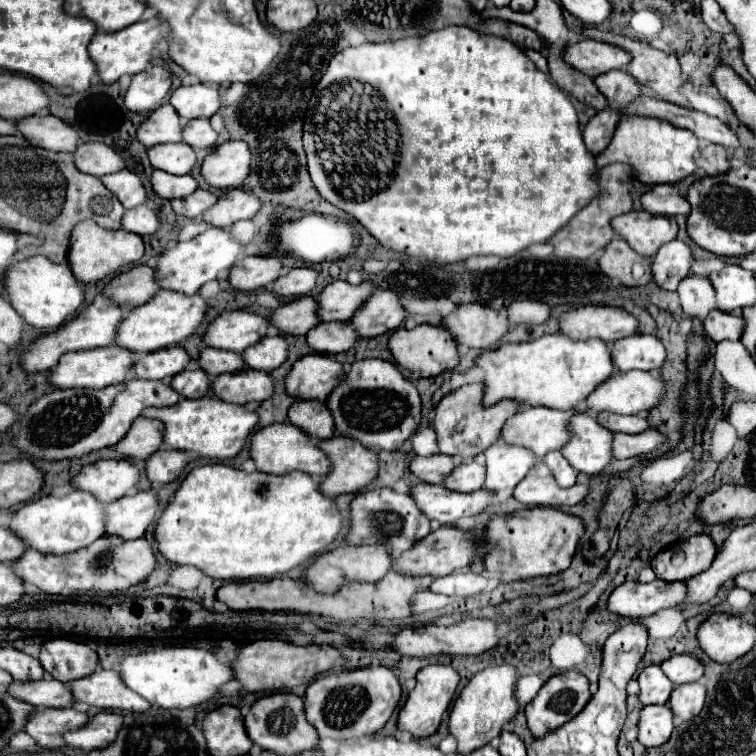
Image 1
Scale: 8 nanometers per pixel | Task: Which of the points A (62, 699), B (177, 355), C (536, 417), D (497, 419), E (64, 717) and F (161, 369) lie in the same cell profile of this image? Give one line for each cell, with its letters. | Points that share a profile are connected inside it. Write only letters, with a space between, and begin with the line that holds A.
A
B F
C
D
E

